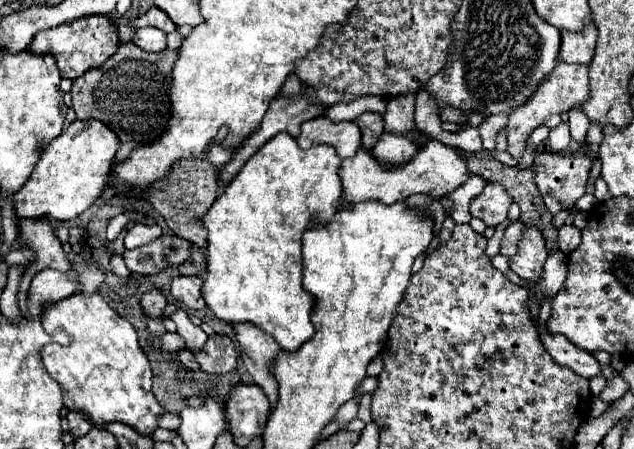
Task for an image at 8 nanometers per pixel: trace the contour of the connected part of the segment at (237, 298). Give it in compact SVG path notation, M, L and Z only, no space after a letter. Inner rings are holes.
M281 133L279 137L273 137L271 141L265 143L265 147L261 147L245 165L243 169L239 171L239 175L225 187L223 195L219 195L219 199L211 205L211 209L207 211L207 215L203 217L203 225L209 233L207 237L207 273L205 273L205 279L203 279L203 287L201 287L201 295L207 303L207 307L213 311L213 315L227 323L227 325L237 325L237 323L251 323L255 327L259 327L261 331L269 333L283 351L297 351L307 339L313 337L313 323L311 323L311 313L313 313L313 307L315 307L315 299L311 293L307 293L302 286L302 239L303 233L311 227L311 221L313 219L319 219L319 223L327 223L333 219L333 215L337 213L337 207L342 202L342 186L341 178L337 175L337 169L339 169L341 161L339 157L335 155L335 149L333 147L327 147L327 145L319 145L319 147L313 147L313 149L299 149L295 139L287 133Z

